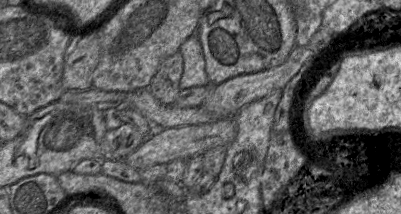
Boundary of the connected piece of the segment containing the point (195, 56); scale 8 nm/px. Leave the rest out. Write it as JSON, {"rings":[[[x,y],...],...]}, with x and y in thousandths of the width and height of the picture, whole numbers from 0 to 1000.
{"rings":[[[491,154],[479,159],[446,224],[456,266],[456,341],[449,421],[476,407],[519,402],[524,388],[511,327],[511,271]]]}

